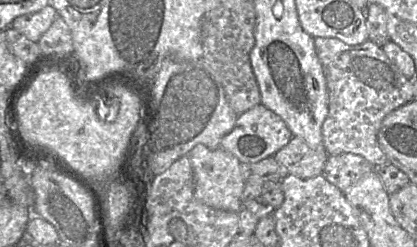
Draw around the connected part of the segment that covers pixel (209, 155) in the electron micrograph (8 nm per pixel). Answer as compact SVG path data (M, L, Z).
M203 144L196 145L187 156L193 168L195 198L212 208L239 213L245 186L241 162L221 147L210 149Z

